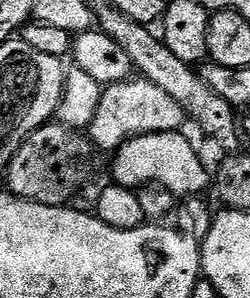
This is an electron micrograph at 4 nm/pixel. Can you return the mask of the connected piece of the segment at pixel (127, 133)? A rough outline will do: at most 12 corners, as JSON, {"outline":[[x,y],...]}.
{"outline":[[134,77],[102,90],[87,134],[113,153],[187,123],[175,97]]}

